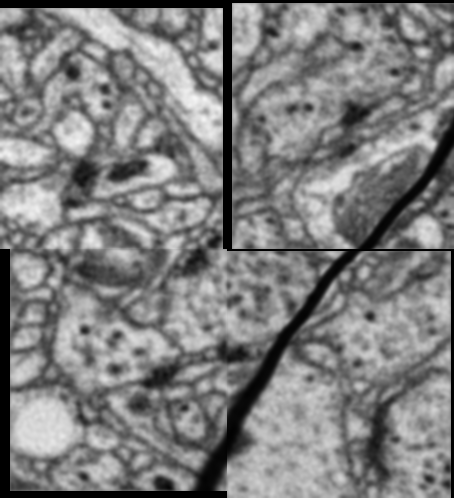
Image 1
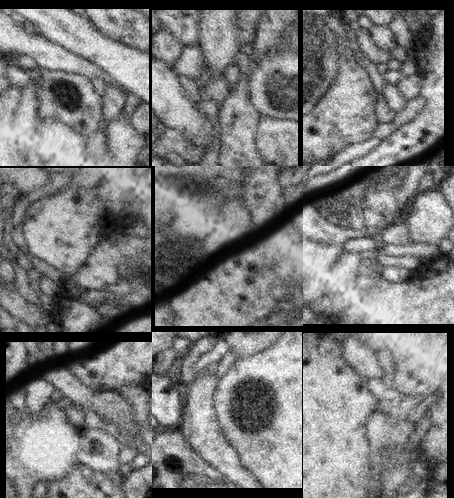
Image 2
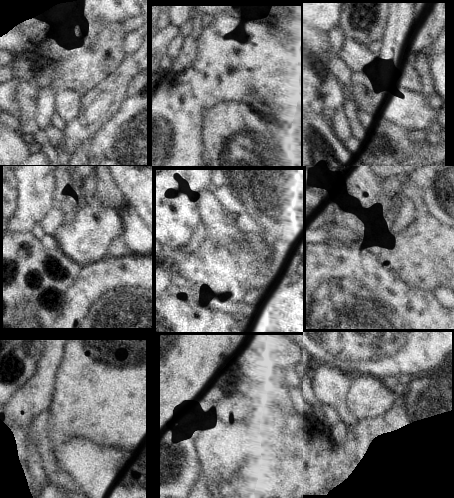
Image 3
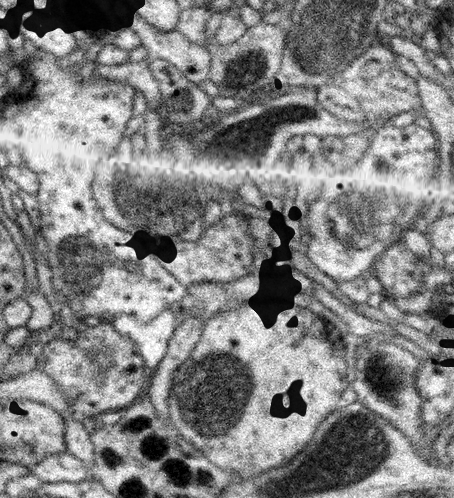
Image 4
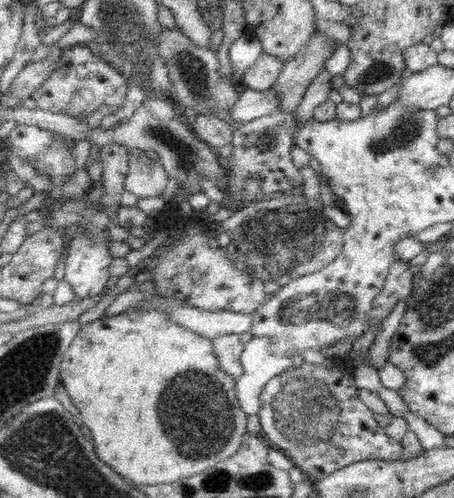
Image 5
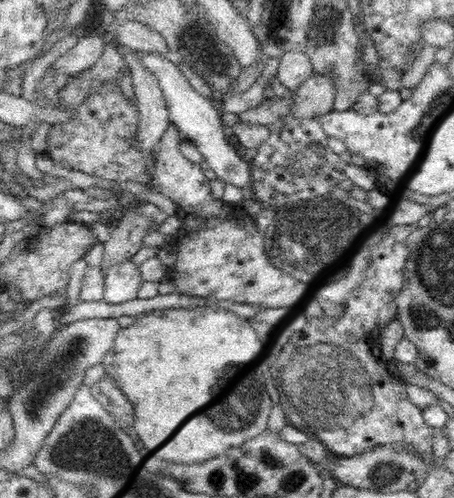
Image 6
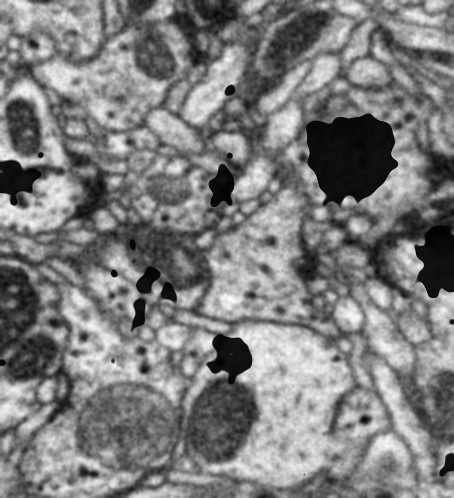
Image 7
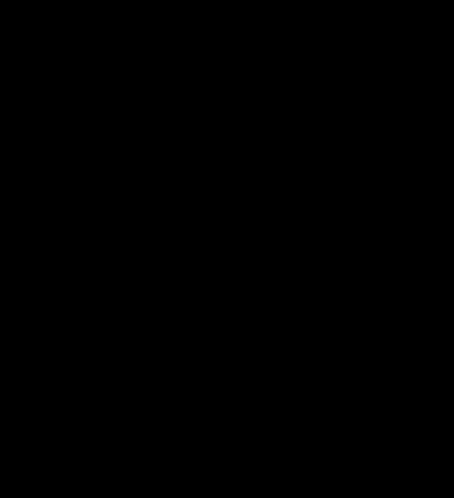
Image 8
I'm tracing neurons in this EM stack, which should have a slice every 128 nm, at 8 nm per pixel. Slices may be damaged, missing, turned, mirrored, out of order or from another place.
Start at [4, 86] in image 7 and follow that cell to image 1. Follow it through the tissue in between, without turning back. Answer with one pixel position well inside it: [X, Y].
[75, 132]

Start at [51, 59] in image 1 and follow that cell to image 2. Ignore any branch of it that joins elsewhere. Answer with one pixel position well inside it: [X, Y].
[27, 117]

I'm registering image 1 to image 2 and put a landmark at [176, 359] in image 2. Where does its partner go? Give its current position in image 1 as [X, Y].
[191, 371]

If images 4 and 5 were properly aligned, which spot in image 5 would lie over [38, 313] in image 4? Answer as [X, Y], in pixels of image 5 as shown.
[378, 376]

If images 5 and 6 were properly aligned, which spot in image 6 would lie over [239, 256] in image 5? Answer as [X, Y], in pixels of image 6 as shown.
[278, 252]

